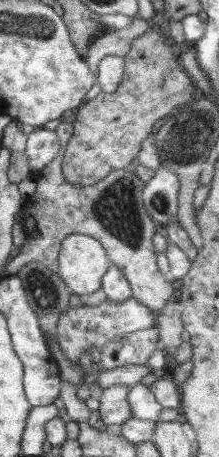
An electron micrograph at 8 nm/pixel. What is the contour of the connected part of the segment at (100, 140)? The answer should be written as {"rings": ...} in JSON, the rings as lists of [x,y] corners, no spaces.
{"rings":[[[149,28],[135,38],[131,43],[131,50],[124,56],[123,80],[117,91],[101,92],[95,98],[85,100],[75,110],[76,120],[72,122],[74,133],[64,150],[62,160],[64,177],[71,184],[87,186],[103,180],[114,170],[131,168],[131,161],[139,154],[142,142],[153,133],[161,119],[193,101],[195,88],[189,77],[180,63],[178,52],[167,43],[164,36]]]}

